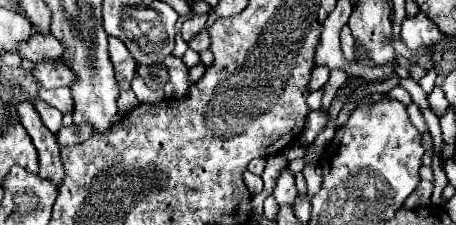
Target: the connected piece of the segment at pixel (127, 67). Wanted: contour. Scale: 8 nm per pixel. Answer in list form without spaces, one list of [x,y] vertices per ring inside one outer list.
[[[108,37],[108,43],[110,43],[110,61],[114,65],[114,77],[118,81],[118,87],[120,87],[120,91],[128,91],[130,81],[136,73],[136,61],[132,59],[132,55],[124,47],[124,43],[120,43],[120,39]]]

